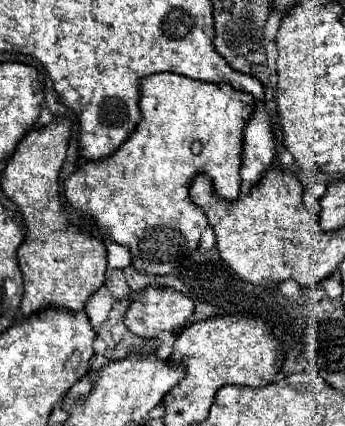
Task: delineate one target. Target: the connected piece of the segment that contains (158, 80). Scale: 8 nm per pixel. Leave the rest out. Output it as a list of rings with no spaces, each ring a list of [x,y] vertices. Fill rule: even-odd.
[[[161,72],[143,78],[139,108],[143,118],[133,136],[129,136],[113,156],[87,162],[75,174],[71,174],[65,180],[65,198],[79,214],[91,216],[91,220],[105,230],[109,240],[129,248],[131,264],[135,270],[143,274],[165,276],[175,272],[179,266],[179,256],[193,254],[199,248],[201,234],[207,228],[205,214],[189,200],[187,190],[193,178],[197,174],[207,174],[211,176],[213,190],[219,198],[227,202],[235,202],[239,198],[243,126],[253,112],[253,98],[227,84],[221,86],[173,72]],[[193,142],[201,142],[203,150],[199,154],[191,152]]]

